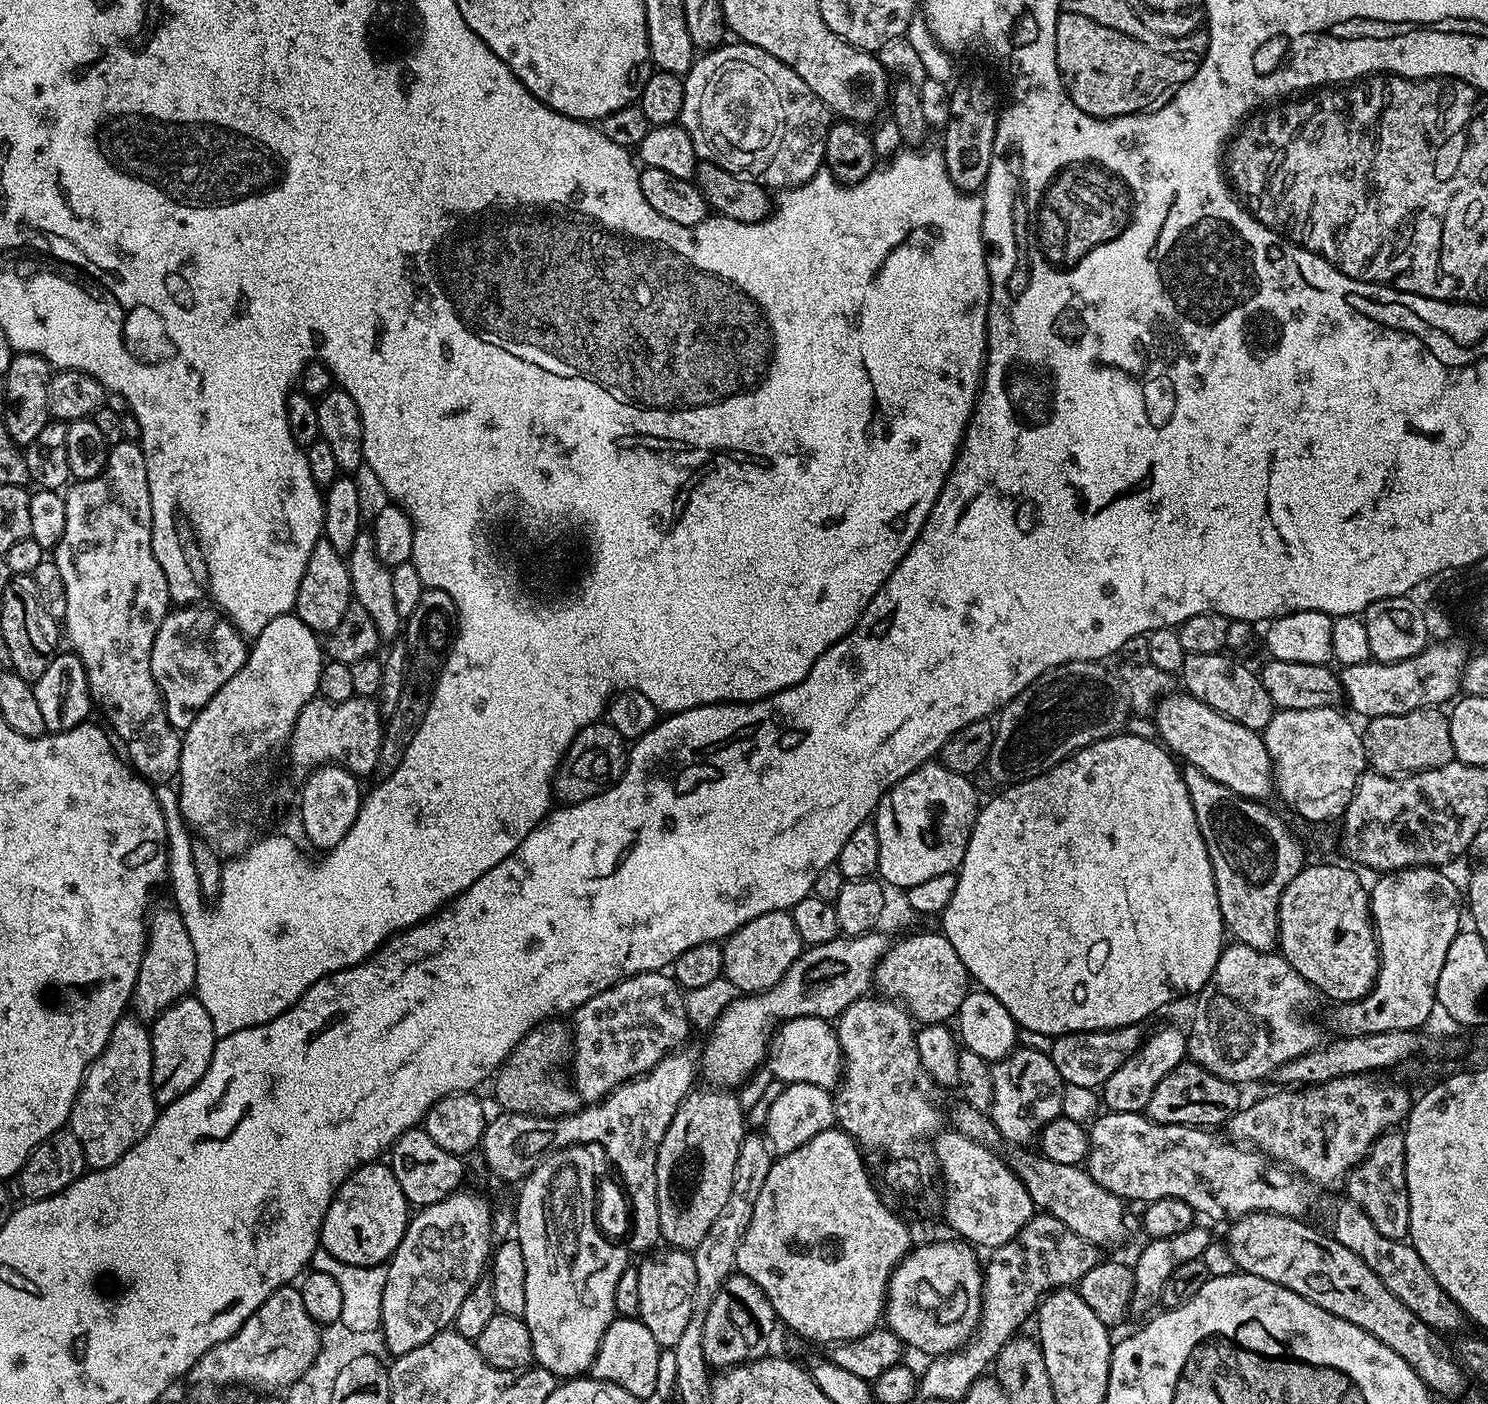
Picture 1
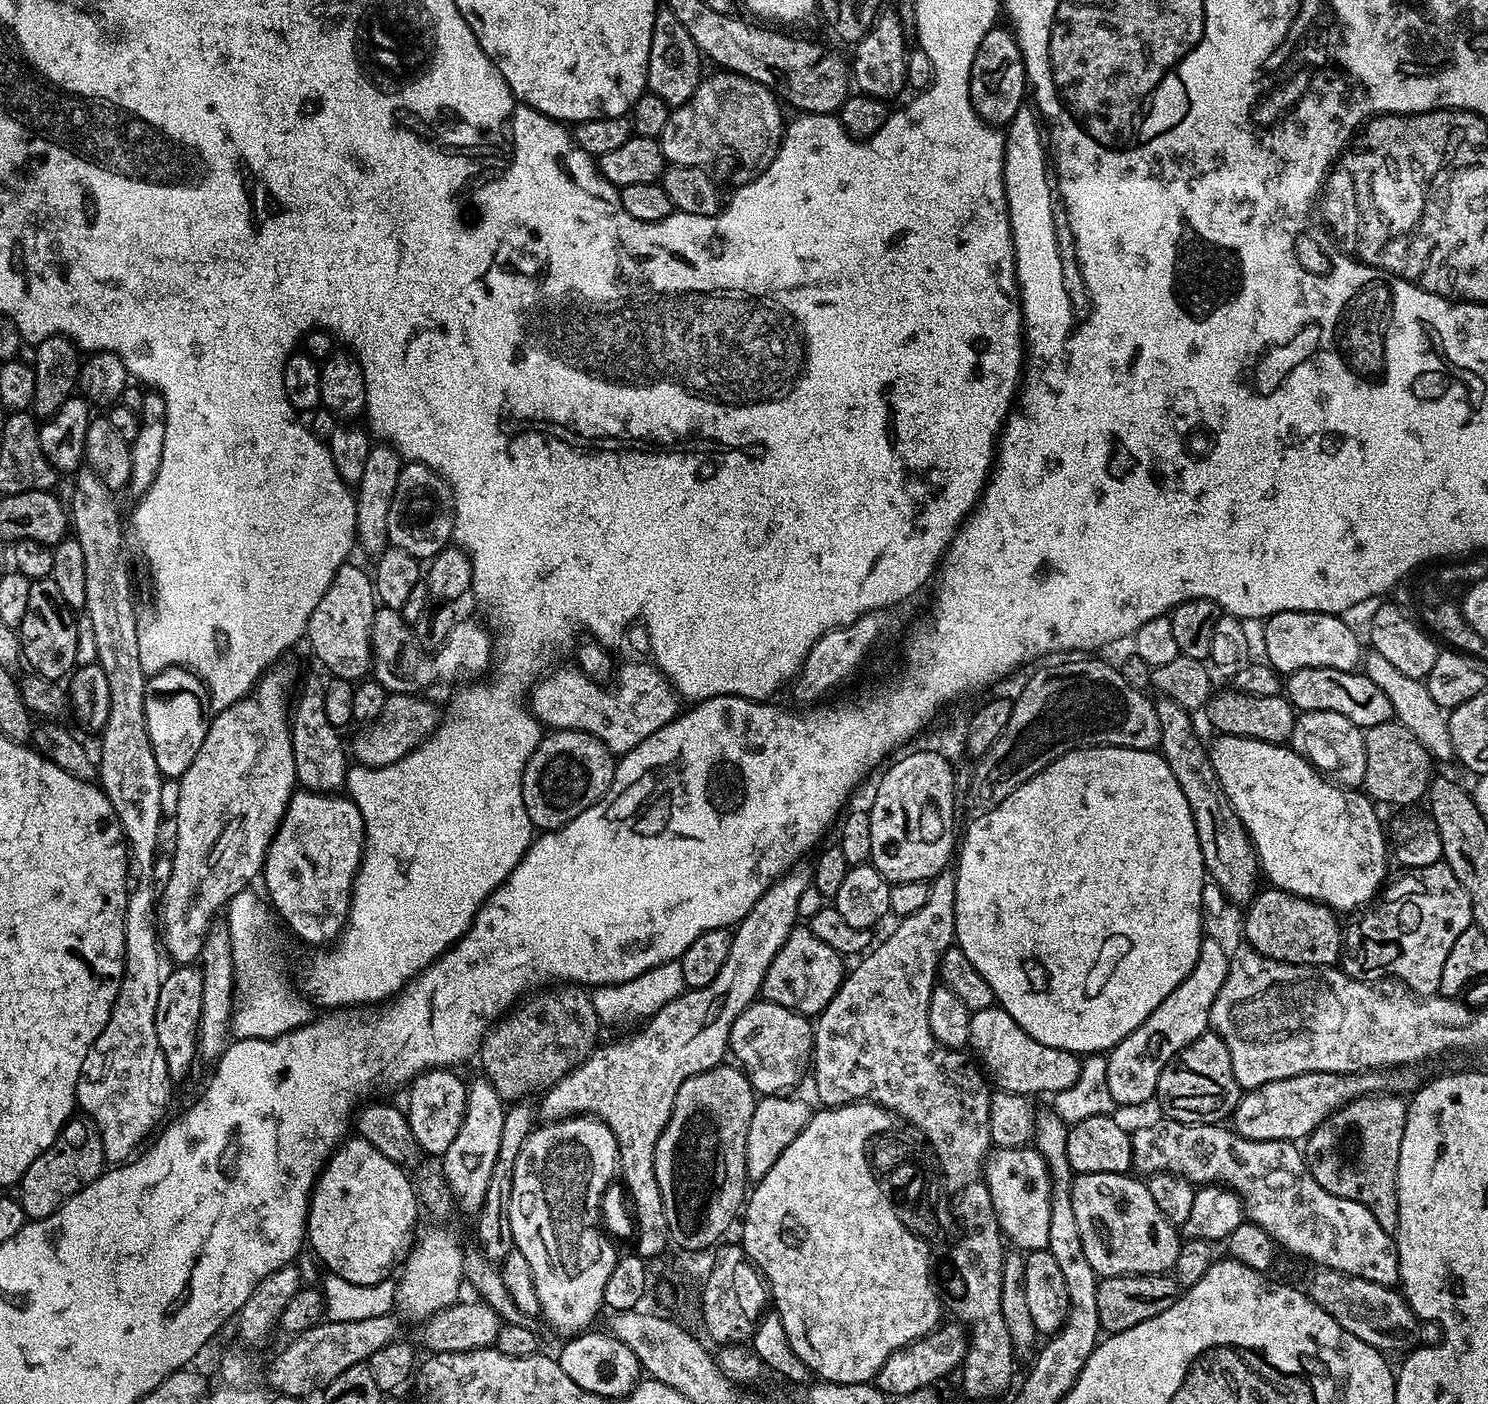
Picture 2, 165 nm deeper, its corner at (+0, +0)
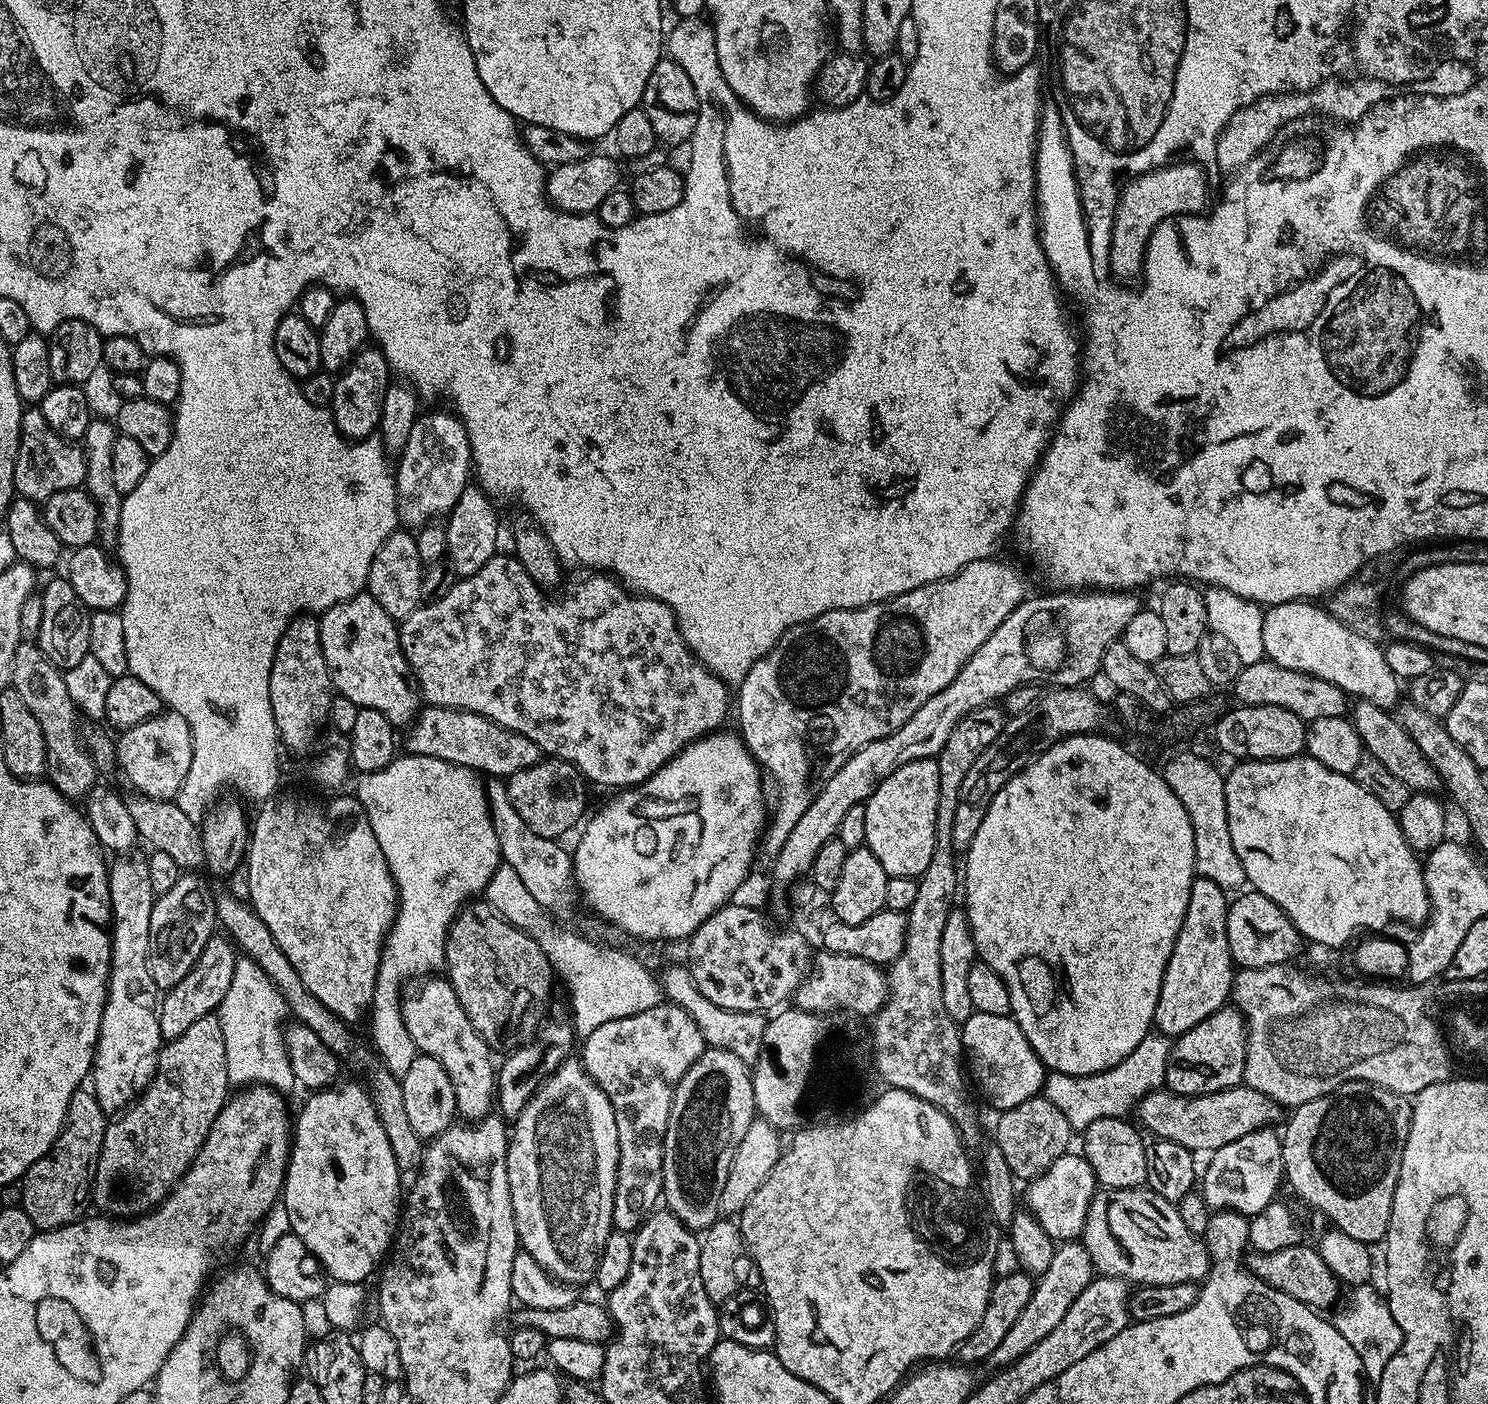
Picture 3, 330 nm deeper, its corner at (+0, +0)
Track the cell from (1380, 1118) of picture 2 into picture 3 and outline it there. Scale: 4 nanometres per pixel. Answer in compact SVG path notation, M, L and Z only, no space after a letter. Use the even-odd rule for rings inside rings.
M1351 1080L1322 1098L1314 1098L1291 1109L1289 1116L1292 1117L1280 1136L1287 1187L1289 1184L1314 1211L1321 1212L1333 1229L1366 1245L1379 1245L1388 1235L1394 1190L1402 1166L1402 1150L1412 1125L1409 1097L1399 1096L1364 1080Z

